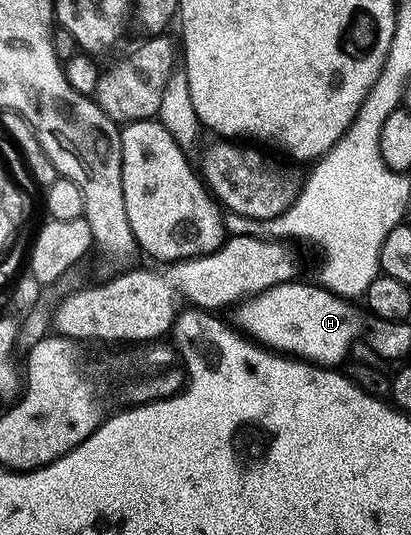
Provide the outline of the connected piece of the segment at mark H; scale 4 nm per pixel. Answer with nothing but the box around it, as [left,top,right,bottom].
[235,280,366,367]

